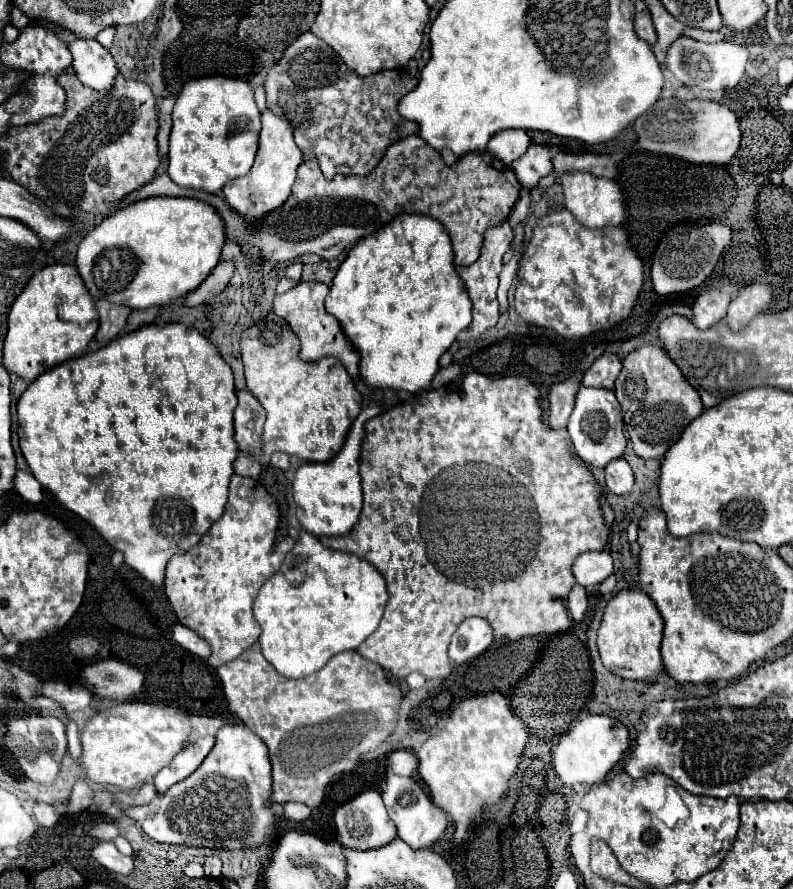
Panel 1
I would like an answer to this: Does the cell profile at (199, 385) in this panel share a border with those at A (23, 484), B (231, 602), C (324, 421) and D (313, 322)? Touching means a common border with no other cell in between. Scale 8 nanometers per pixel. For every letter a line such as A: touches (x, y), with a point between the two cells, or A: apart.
A: touches (38, 480)
B: touches (203, 533)
C: touches (233, 462)
D: apart

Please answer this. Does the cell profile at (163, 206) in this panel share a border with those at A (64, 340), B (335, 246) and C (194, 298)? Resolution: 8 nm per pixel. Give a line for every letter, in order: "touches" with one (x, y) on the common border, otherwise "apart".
A: touches (84, 282)
B: touches (186, 196)
C: touches (202, 282)

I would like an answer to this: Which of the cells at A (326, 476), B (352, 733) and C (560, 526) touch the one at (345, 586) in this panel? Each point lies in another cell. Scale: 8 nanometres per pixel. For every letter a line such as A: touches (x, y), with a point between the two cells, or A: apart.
A: touches (309, 532)
B: touches (299, 677)
C: touches (375, 568)

